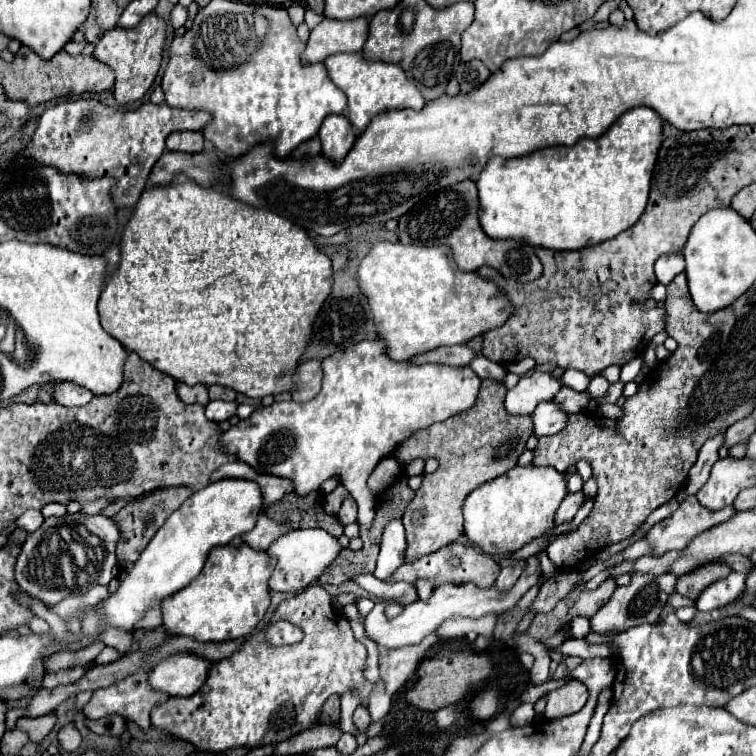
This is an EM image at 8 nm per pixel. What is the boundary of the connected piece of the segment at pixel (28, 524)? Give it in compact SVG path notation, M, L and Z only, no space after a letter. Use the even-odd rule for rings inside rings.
M26 510L22 516L18 516L18 520L8 522L8 526L4 530L18 530L18 528L22 528L26 532L34 532L34 530L38 530L42 526L42 522L44 522L42 512L38 512L38 510Z

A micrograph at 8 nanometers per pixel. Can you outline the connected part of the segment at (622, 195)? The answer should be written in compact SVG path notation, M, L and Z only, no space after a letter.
M632 108L596 140L580 138L574 146L540 148L518 158L494 156L476 182L482 230L490 238L514 238L548 250L580 250L610 240L642 216L660 144L662 118L652 108Z

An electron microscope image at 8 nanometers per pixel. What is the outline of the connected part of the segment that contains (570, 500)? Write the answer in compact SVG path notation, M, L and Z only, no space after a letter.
M582 492L568 494L568 496L562 500L562 504L560 504L558 512L556 512L554 524L556 524L556 526L560 526L560 524L566 524L566 522L570 522L570 520L574 518L574 514L578 512L578 508L582 506L582 502L584 502L584 494L582 494Z

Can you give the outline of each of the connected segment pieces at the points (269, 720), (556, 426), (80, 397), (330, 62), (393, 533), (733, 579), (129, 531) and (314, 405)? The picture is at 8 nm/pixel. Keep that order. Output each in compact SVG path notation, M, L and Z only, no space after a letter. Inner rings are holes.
M312 584L312 586L308 586L304 592L292 596L292 598L288 598L288 600L282 600L282 602L278 604L278 608L274 610L270 622L278 622L278 620L288 620L290 624L298 626L298 628L304 632L304 638L302 638L298 644L292 644L292 646L270 646L270 644L266 644L266 636L264 636L264 634L266 634L266 626L264 626L262 630L258 630L256 634L252 634L252 636L244 642L244 646L242 646L238 652L234 652L230 658L224 658L224 660L214 662L212 668L210 668L210 672L208 672L208 680L204 682L204 686L202 686L194 696L188 696L188 698L168 698L166 704L156 706L156 708L152 710L152 714L150 714L152 726L156 726L158 730L162 730L162 732L166 732L166 734L170 734L170 736L174 736L174 738L180 738L180 740L186 740L186 742L194 744L196 750L200 750L200 752L226 752L226 750L232 750L232 748L250 748L250 750L252 750L252 748L262 748L262 746L270 746L270 744L282 742L282 740L286 740L286 738L290 738L290 736L294 736L294 734L298 734L298 732L302 732L302 730L314 726L314 724L316 724L316 716L318 716L322 704L326 702L326 698L328 698L330 694L346 694L348 690L354 692L354 694L358 692L358 694L360 694L360 704L362 704L362 706L368 706L368 698L370 698L372 690L378 686L378 682L370 682L370 680L364 678L364 666L366 666L366 656L368 656L368 654L366 654L366 646L354 638L350 622L348 622L342 614L338 614L338 612L332 608L330 594L328 594L322 586Z
M542 402L534 414L532 414L532 424L534 424L534 436L546 436L546 434L558 434L566 426L568 414L560 410L554 402Z
M58 382L54 386L54 398L64 406L84 406L94 398L94 394L90 394L90 390L84 390L74 382Z
M334 54L326 58L324 66L328 70L328 78L348 98L346 118L354 126L356 134L362 134L370 124L370 120L382 112L398 110L398 108L422 110L426 104L420 90L406 78L400 66L394 66L388 62L372 62L372 60L366 60L362 54Z
M390 520L382 534L382 546L374 576L378 580L386 580L398 566L404 564L404 550L406 550L406 538L402 520Z
M732 572L726 580L718 580L714 584L710 584L710 588L706 588L700 598L696 600L696 608L700 612L710 612L716 608L722 608L734 600L740 598L740 594L744 592L746 586L746 576Z
M160 488L156 494L144 498L144 500L138 500L138 502L132 502L128 504L126 508L122 508L118 514L116 514L116 520L118 520L118 526L122 530L122 536L118 540L118 548L116 548L116 556L118 560L128 560L128 562L134 562L140 552L146 548L146 544L152 540L152 536L158 532L158 528L166 522L166 518L176 510L180 508L180 504L192 494L190 488Z
M366 340L358 346L350 346L350 350L338 350L332 356L322 360L324 384L316 398L306 404L288 400L274 402L268 408L258 408L248 420L240 420L236 426L230 426L222 438L220 446L226 454L236 460L246 462L260 474L272 474L286 480L292 480L294 494L306 496L318 490L330 476L338 476L342 486L352 494L358 502L358 524L362 528L370 528L375 517L375 497L368 490L368 476L376 468L376 464L390 456L404 438L412 432L432 426L434 422L442 422L458 412L468 410L480 388L480 378L470 368L452 368L442 364L406 364L394 362L386 354L386 346L382 340Z

